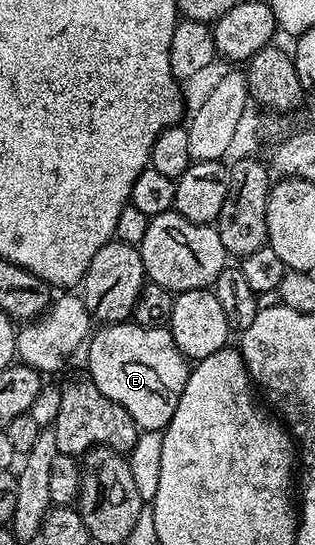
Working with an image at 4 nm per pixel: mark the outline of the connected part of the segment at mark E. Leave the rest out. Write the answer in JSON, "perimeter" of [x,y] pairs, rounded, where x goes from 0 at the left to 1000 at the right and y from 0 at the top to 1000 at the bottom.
{"perimeter":[[[425,593],[330,594],[286,613],[270,648],[273,640],[283,695],[308,717],[346,725],[359,739],[384,739],[384,747],[422,761],[444,789],[527,787],[549,769],[549,754],[562,754],[600,683],[597,657],[546,622],[540,602],[476,604]]]}

